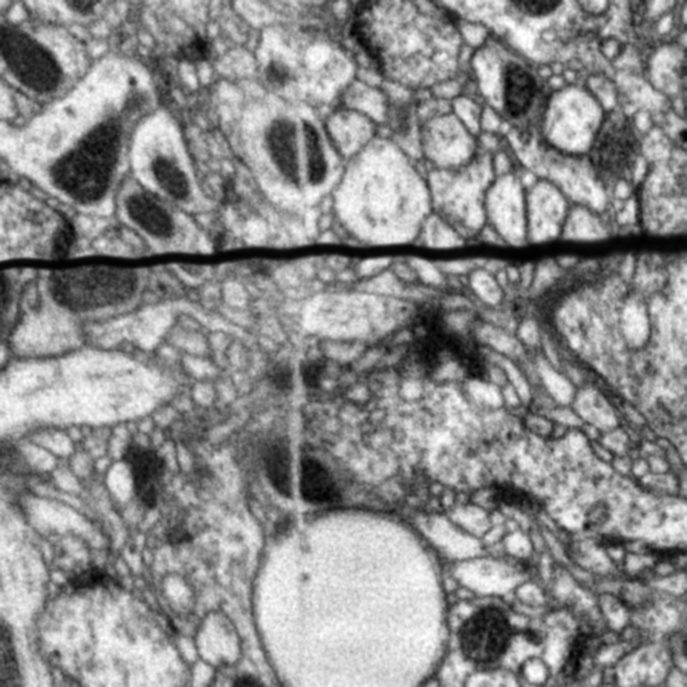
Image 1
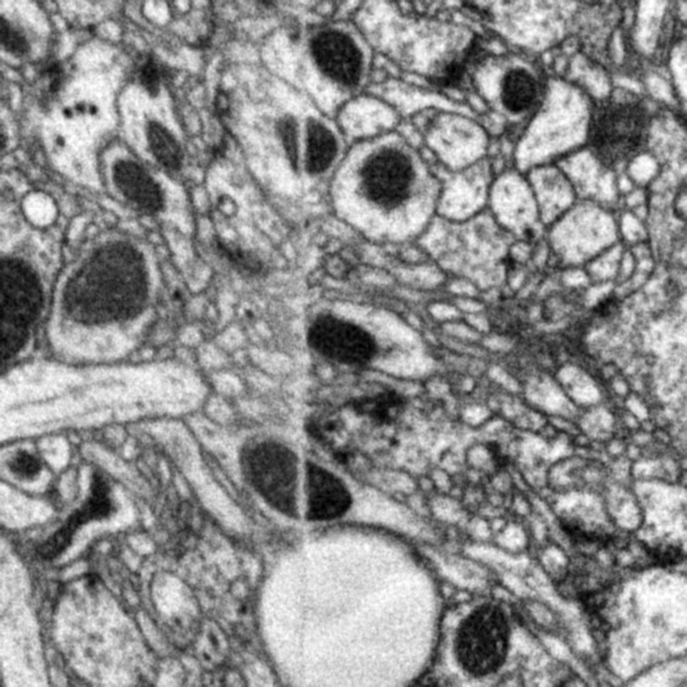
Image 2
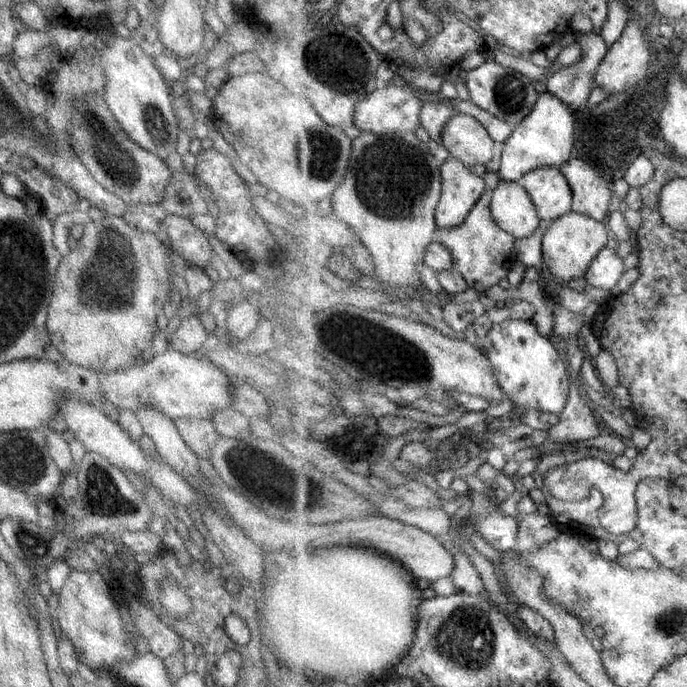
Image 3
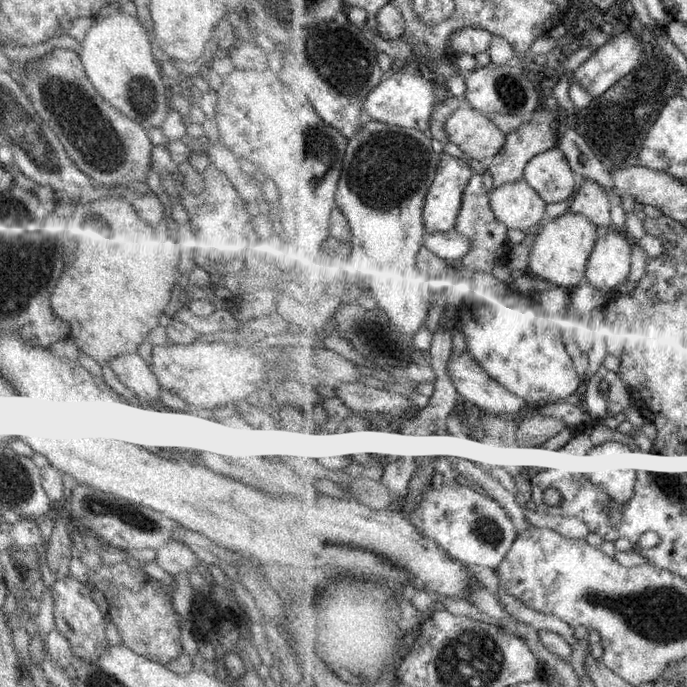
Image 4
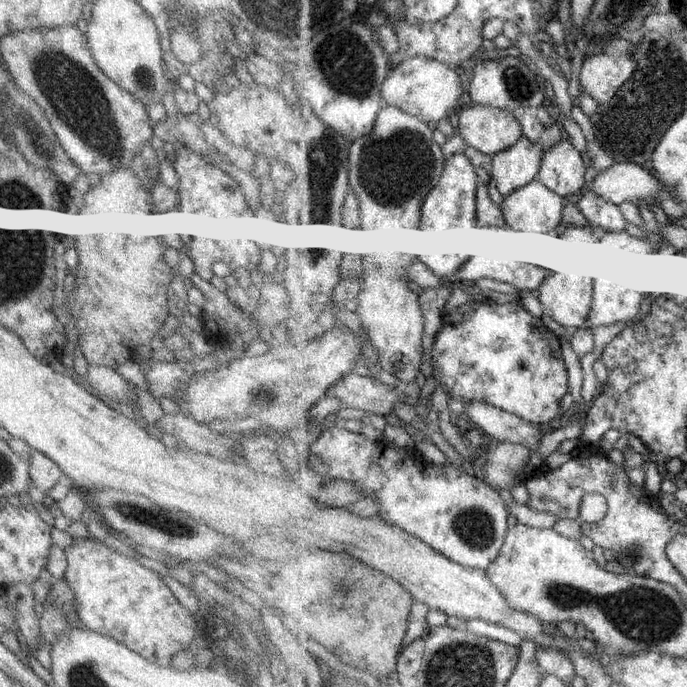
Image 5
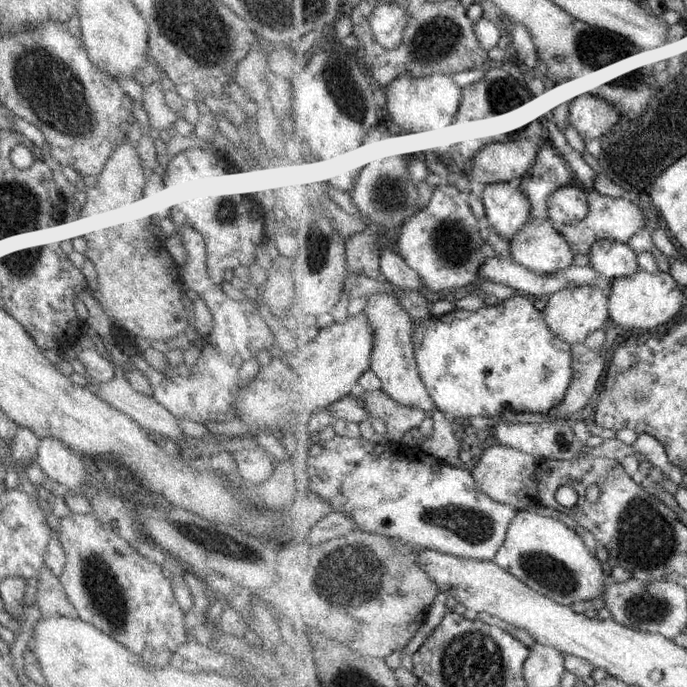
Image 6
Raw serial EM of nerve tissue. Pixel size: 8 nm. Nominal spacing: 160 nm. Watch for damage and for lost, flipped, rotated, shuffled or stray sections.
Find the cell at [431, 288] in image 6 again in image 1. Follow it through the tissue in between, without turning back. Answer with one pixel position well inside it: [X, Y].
[461, 199]

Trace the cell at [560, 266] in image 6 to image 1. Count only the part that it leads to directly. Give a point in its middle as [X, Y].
[506, 206]

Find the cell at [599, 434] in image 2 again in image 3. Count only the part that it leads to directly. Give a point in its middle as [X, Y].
[578, 421]

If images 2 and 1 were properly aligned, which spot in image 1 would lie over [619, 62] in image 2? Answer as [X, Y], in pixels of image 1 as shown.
[612, 78]

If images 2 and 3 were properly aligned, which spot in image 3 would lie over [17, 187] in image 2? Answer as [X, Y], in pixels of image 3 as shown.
[18, 184]

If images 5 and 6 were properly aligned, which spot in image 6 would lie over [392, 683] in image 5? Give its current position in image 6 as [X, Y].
[398, 668]

